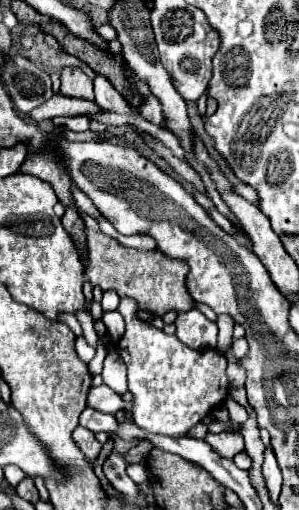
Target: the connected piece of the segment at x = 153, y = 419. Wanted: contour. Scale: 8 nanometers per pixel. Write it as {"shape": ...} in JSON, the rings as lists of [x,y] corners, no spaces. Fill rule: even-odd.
{"shape":[[[123,298],[119,304],[119,312],[127,324],[127,330],[119,340],[119,354],[127,366],[129,392],[133,394],[131,418],[147,432],[181,438],[185,436],[185,430],[199,424],[209,410],[215,408],[215,402],[223,402],[227,398],[227,358],[215,349],[206,349],[205,352],[189,348],[175,335],[169,336],[163,330],[137,320],[137,310],[135,300],[131,298]],[[159,402],[161,412],[157,412]]]}

